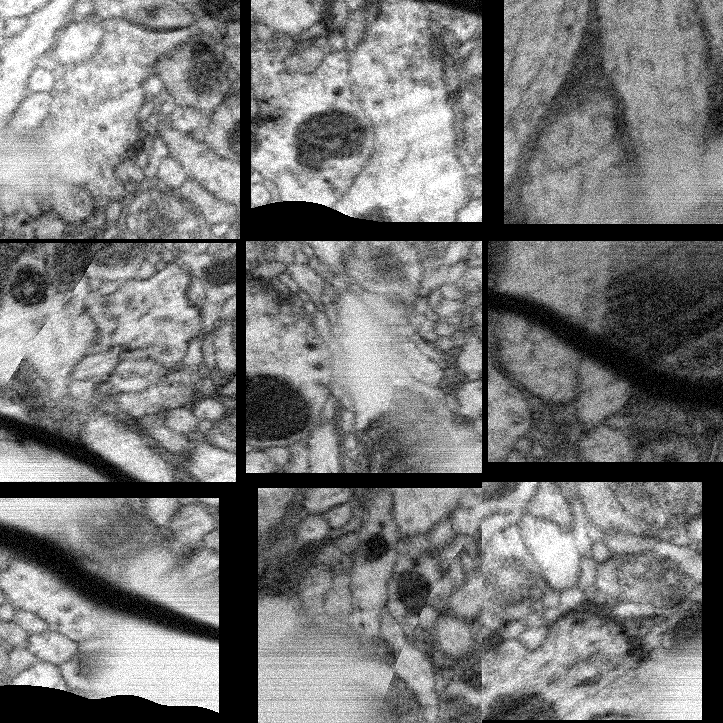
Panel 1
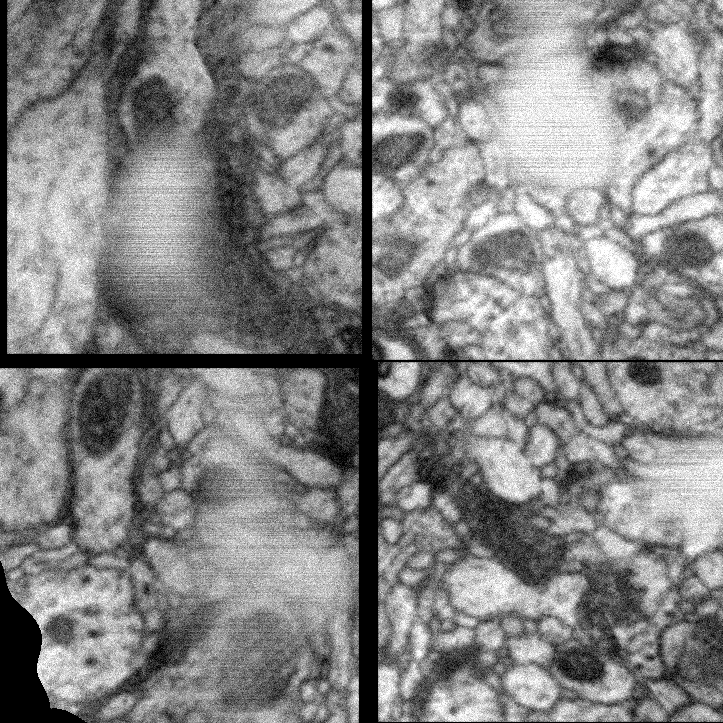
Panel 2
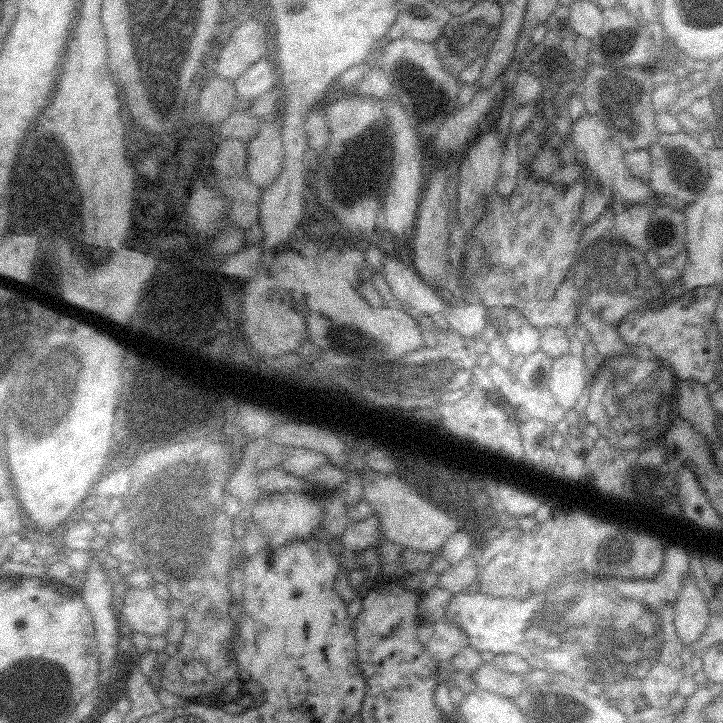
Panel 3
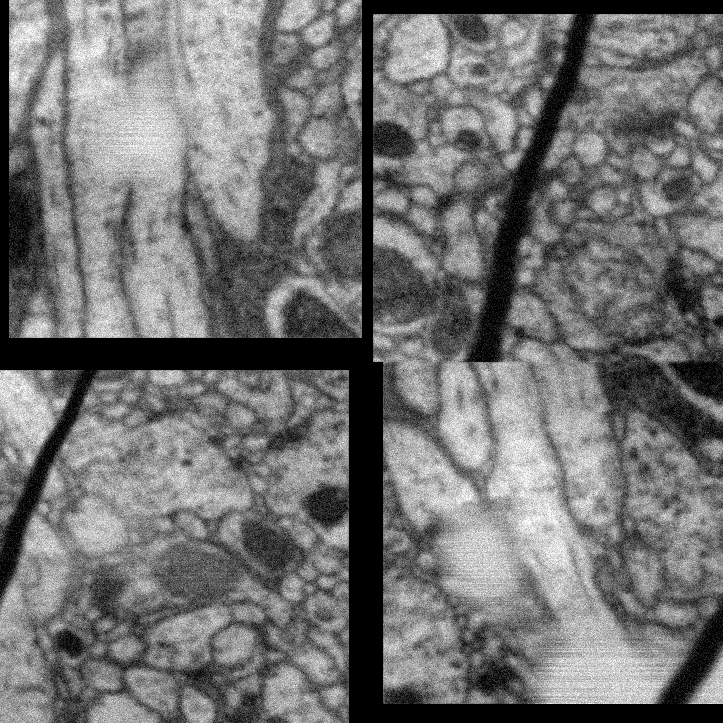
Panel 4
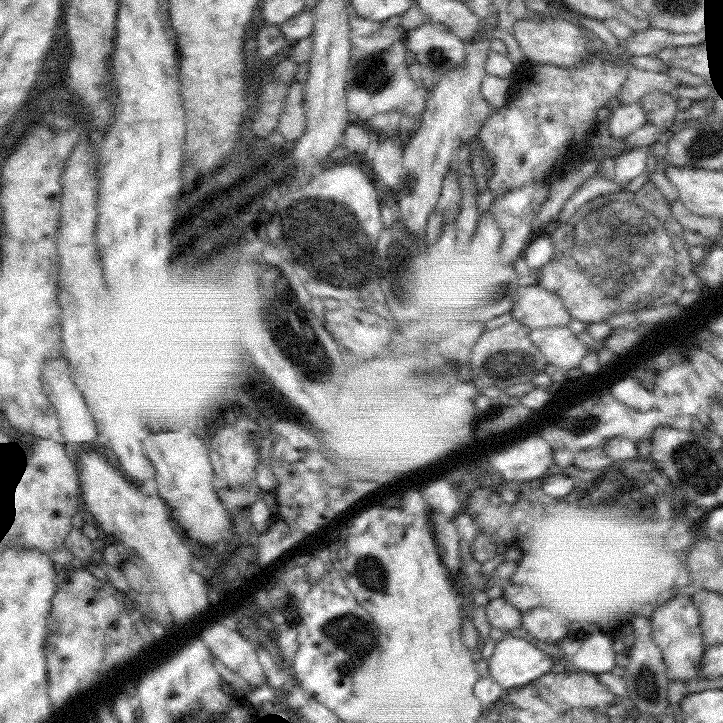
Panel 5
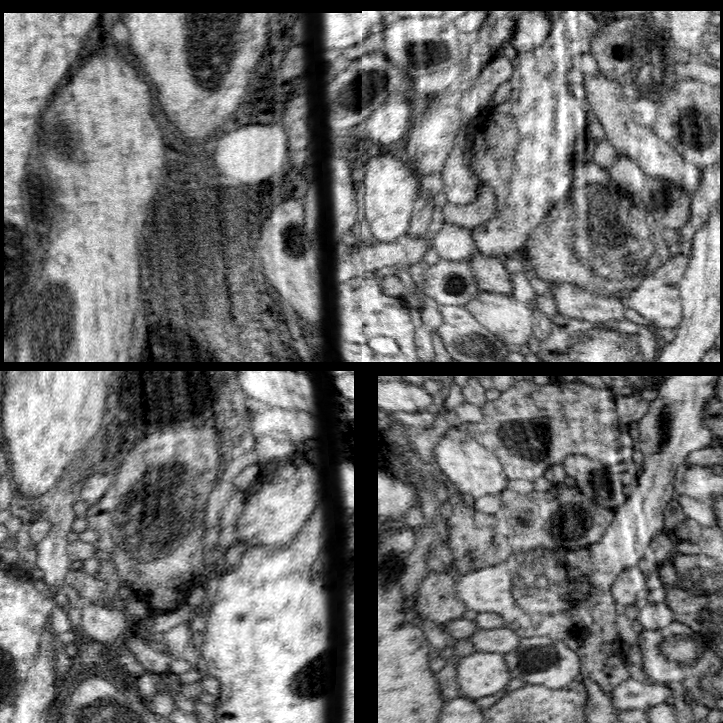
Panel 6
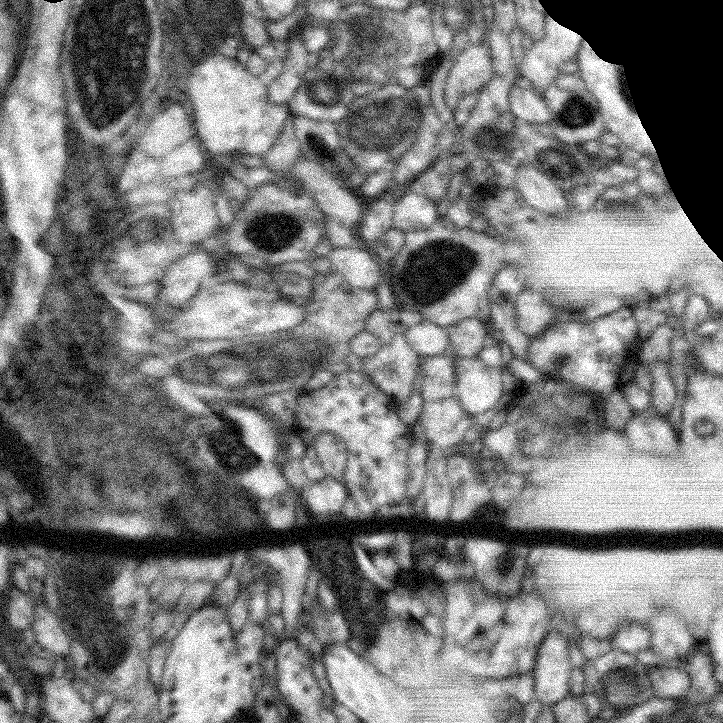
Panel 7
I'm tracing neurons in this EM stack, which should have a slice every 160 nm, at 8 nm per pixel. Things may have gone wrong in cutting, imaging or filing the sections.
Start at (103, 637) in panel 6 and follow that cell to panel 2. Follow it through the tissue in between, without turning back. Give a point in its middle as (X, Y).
(172, 566)

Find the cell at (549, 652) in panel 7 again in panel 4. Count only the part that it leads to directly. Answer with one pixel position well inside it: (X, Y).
(232, 648)

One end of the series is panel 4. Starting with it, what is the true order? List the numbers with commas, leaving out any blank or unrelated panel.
4, 5, 1, 6, 3, 7, 2

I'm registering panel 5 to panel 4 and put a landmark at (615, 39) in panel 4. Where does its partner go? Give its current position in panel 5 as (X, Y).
(653, 9)

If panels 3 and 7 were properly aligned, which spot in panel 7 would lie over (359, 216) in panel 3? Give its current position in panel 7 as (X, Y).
(306, 242)

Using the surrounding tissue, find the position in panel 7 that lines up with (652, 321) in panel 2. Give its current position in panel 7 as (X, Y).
(516, 443)

